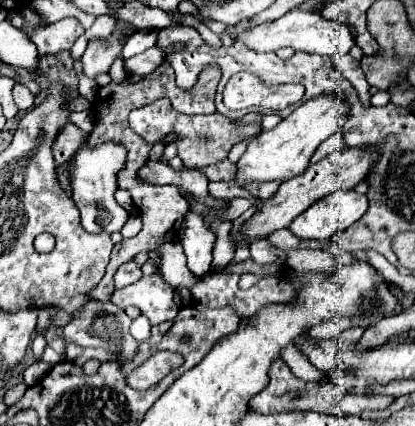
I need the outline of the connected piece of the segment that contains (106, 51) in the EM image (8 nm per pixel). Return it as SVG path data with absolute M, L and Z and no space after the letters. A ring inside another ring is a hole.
M119 26L115 28L111 40L107 46L91 40L87 50L85 50L85 68L83 68L83 74L89 76L89 78L95 78L97 74L103 74L103 72L109 72L115 56L121 52L121 44L119 44Z

